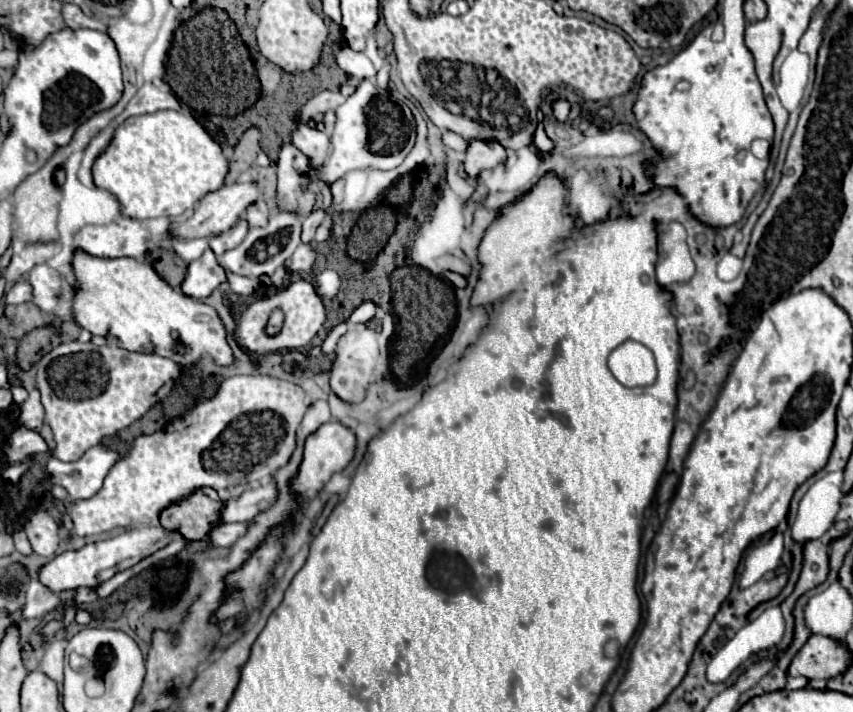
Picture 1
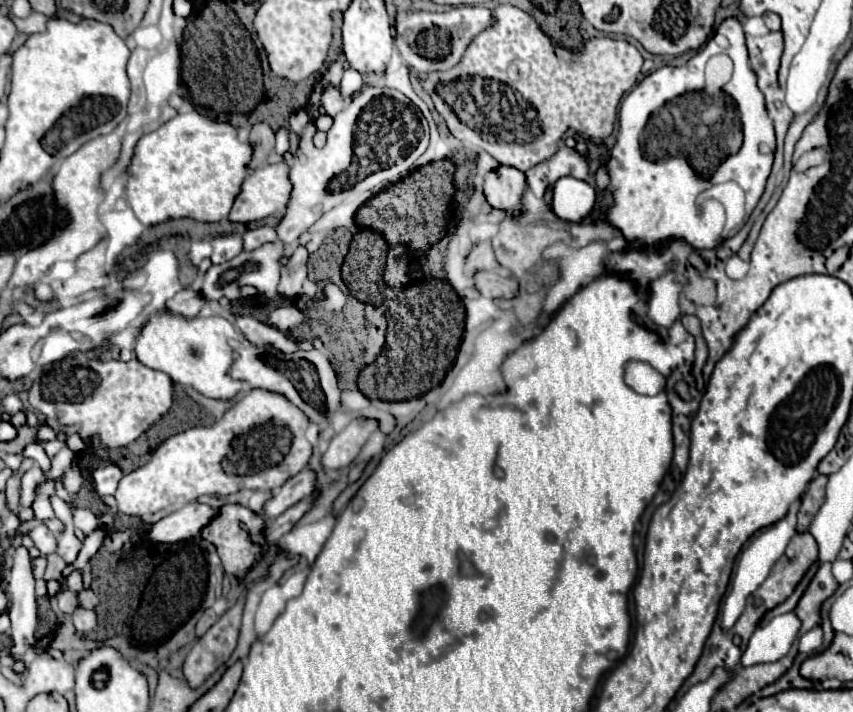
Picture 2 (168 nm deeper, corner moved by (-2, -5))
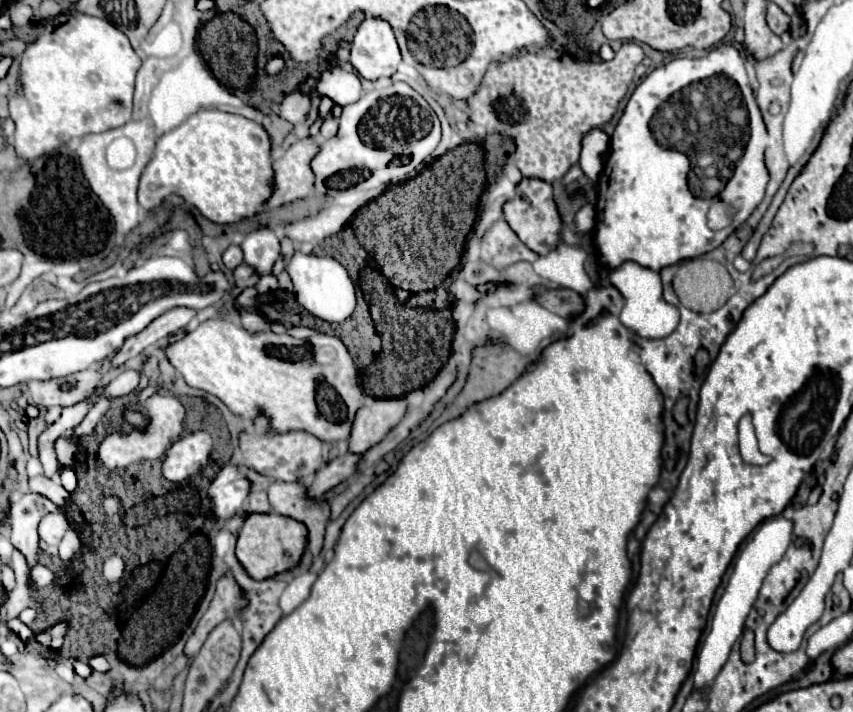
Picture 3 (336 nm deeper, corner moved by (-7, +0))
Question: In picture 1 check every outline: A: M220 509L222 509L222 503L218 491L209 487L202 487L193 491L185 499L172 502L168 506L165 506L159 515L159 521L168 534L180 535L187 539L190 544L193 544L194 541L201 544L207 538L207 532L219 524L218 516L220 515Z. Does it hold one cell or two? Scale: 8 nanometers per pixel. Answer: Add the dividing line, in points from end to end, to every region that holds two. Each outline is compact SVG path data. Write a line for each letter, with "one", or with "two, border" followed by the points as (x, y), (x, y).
A: one

